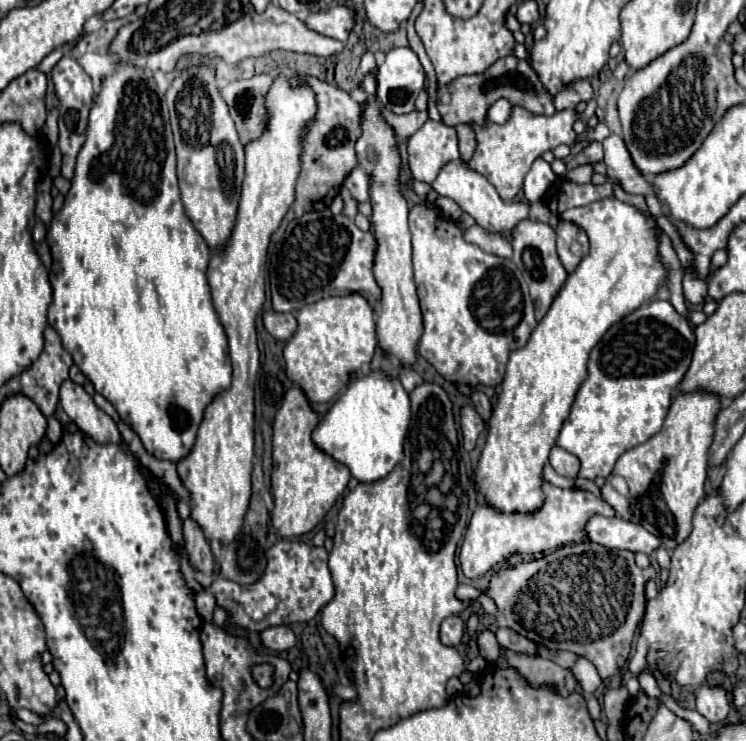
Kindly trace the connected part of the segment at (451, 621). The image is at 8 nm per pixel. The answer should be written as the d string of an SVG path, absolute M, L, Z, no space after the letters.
M451 615L447 617L443 623L441 623L441 631L439 631L439 639L443 645L449 645L449 647L455 647L461 643L461 637L463 637L463 619L459 615Z

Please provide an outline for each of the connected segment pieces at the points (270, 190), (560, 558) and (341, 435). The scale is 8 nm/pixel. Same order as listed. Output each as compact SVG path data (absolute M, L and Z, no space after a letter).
M279 69L267 93L267 131L245 147L245 181L235 229L223 251L211 251L207 269L213 305L229 341L233 383L207 407L191 453L177 463L179 479L189 491L191 519L201 527L207 541L217 539L221 545L229 545L241 531L251 499L255 443L253 385L259 371L255 317L265 303L265 255L271 235L279 229L283 215L295 201L301 137L317 107L315 93L307 85L293 89L287 81L289 75L287 69Z
M593 541L565 545L537 559L521 557L517 561L517 555L513 555L505 565L499 565L491 577L487 595L495 601L501 615L489 615L485 627L491 631L509 627L529 637L533 643L545 643L549 649L569 649L575 655L589 659L597 667L601 679L607 679L617 675L629 657L635 629L645 613L645 583L651 577L655 577L655 569L637 567L631 551L607 549Z
M369 373L349 383L347 391L321 419L313 431L313 441L319 449L343 463L357 481L377 481L387 477L389 471L403 459L403 443L411 421L409 395L399 379L385 377L383 373Z

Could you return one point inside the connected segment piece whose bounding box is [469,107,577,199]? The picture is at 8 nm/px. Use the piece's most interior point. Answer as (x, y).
(504, 154)

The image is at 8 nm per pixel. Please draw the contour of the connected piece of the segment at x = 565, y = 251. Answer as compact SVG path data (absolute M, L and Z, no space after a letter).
M559 221L559 225L557 225L557 255L569 273L575 271L575 267L581 261L581 257L573 255L573 251L571 251L571 245L579 239L579 235L581 235L581 227L577 227L571 221Z

